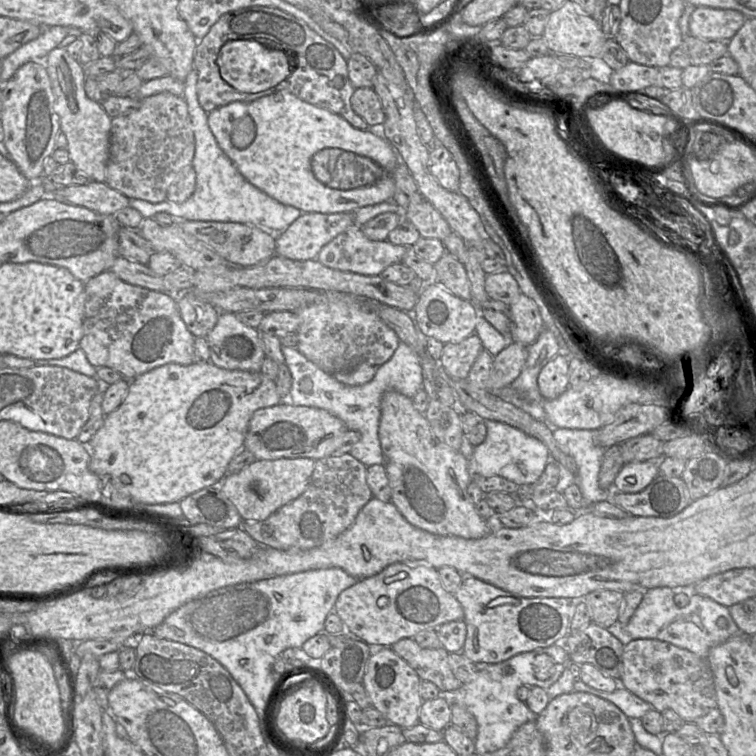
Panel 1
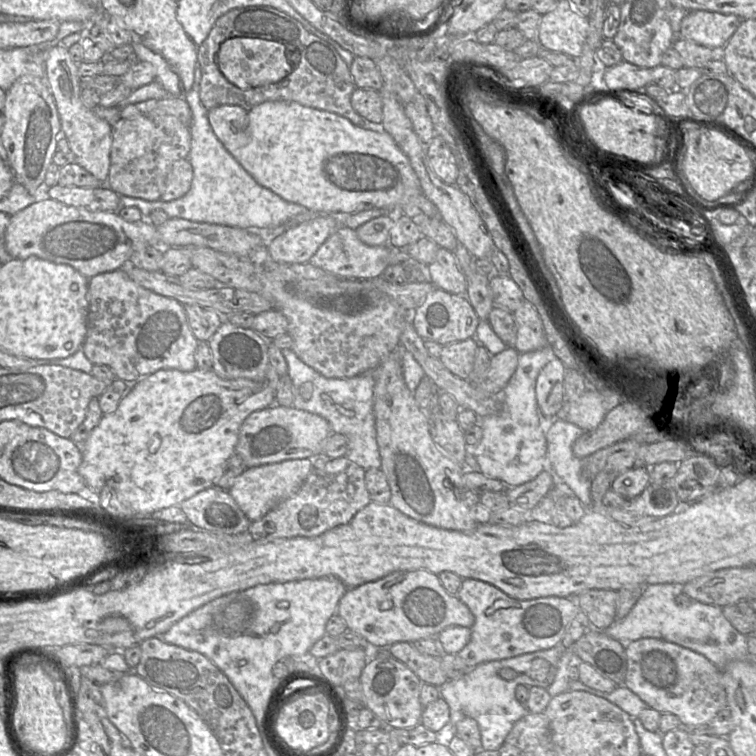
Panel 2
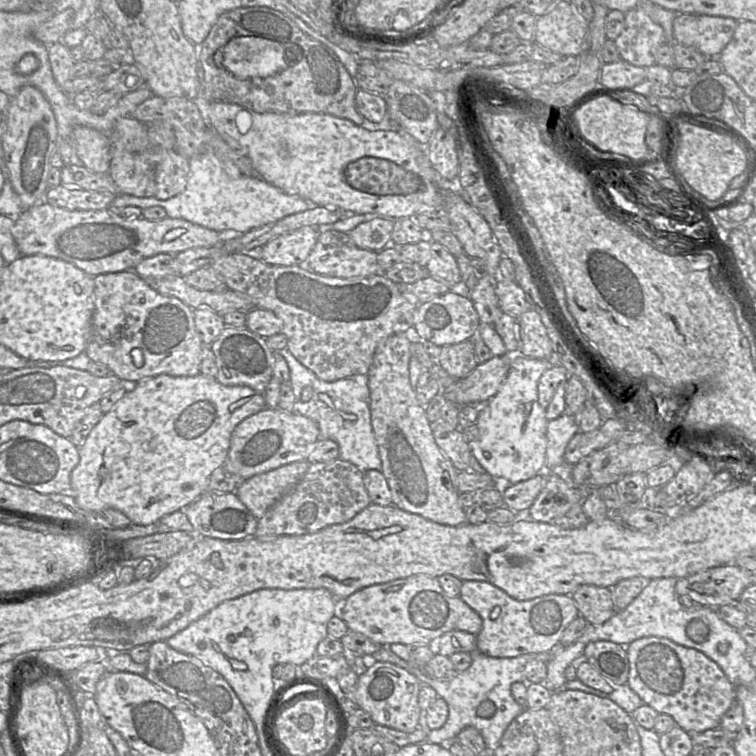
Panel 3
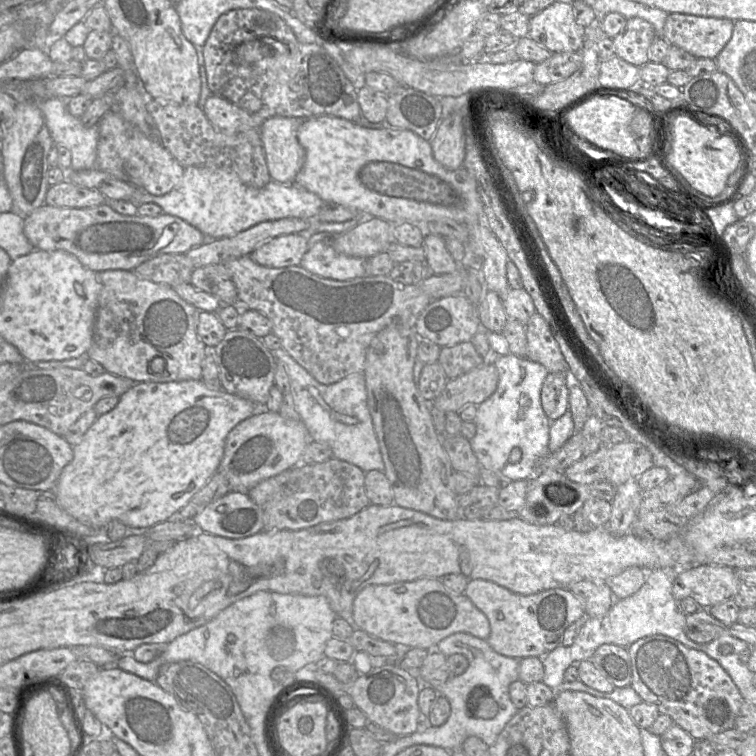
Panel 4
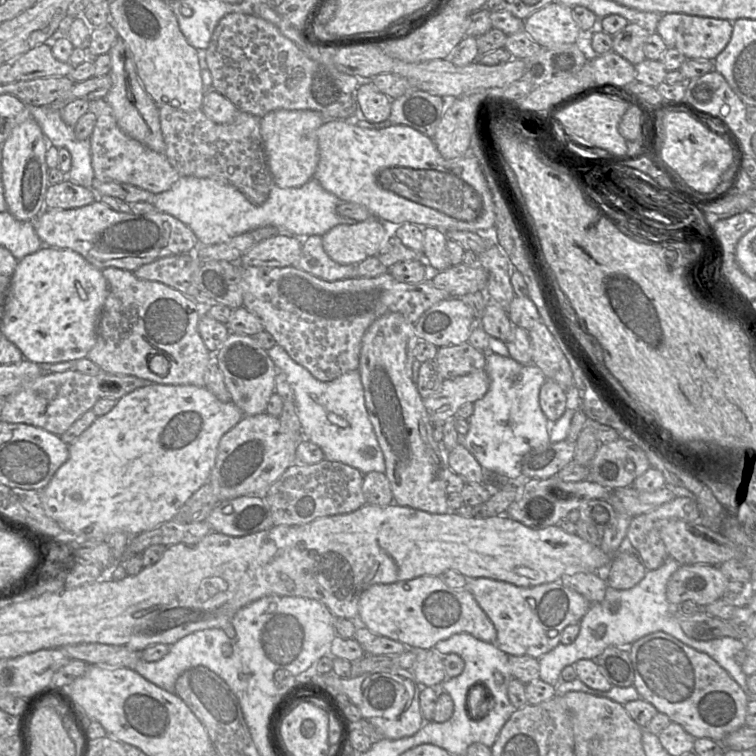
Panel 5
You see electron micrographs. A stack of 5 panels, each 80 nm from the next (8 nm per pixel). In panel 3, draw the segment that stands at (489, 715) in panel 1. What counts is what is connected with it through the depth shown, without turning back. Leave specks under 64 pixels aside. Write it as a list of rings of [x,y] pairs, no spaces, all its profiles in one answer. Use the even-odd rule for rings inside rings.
[[[477,640],[472,641],[475,646],[474,650],[458,650],[459,653],[470,653],[472,655],[472,664],[468,669],[449,680],[439,680],[431,677],[426,672],[425,666],[412,665],[394,654],[389,646],[382,646],[373,654],[376,661],[389,662],[406,669],[415,675],[422,685],[431,686],[437,692],[438,697],[443,698],[447,702],[449,709],[448,718],[441,728],[430,730],[427,733],[426,741],[430,743],[448,745],[451,741],[456,740],[461,730],[471,726],[481,733],[486,748],[496,748],[510,723],[524,710],[512,696],[512,684],[515,682],[526,683],[525,666],[527,663],[531,661],[548,663],[552,658],[552,652],[530,653],[511,658],[490,657],[478,651]],[[484,701],[491,701],[496,706],[496,712],[490,718],[482,718],[477,715],[477,709]]]

